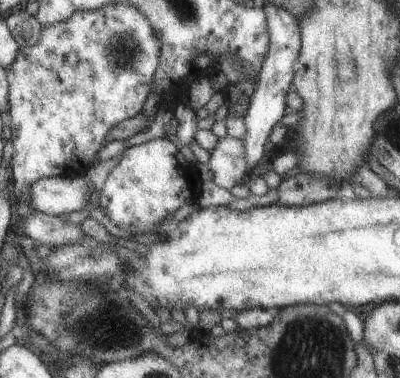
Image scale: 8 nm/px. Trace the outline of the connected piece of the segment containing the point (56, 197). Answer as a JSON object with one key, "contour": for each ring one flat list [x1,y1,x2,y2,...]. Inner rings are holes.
{"contour":[[47,176,30,189,30,200,38,212,52,216,79,211,89,202,87,178,81,176]]}

